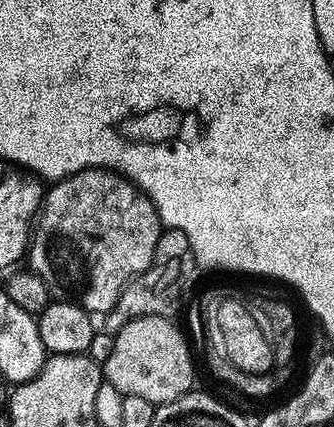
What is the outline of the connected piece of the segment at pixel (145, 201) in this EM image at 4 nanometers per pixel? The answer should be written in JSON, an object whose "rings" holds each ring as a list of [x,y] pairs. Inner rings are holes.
{"rings":[[[82,169],[80,173],[72,173],[56,181],[44,192],[43,204],[39,206],[38,214],[33,222],[33,232],[29,238],[29,261],[31,257],[30,272],[36,273],[45,283],[47,290],[51,292],[52,298],[61,301],[74,301],[76,305],[92,315],[105,315],[117,303],[119,296],[123,294],[125,288],[134,277],[150,269],[156,260],[155,252],[159,249],[159,229],[161,222],[153,203],[132,181],[119,176],[118,173],[110,169]]]}

